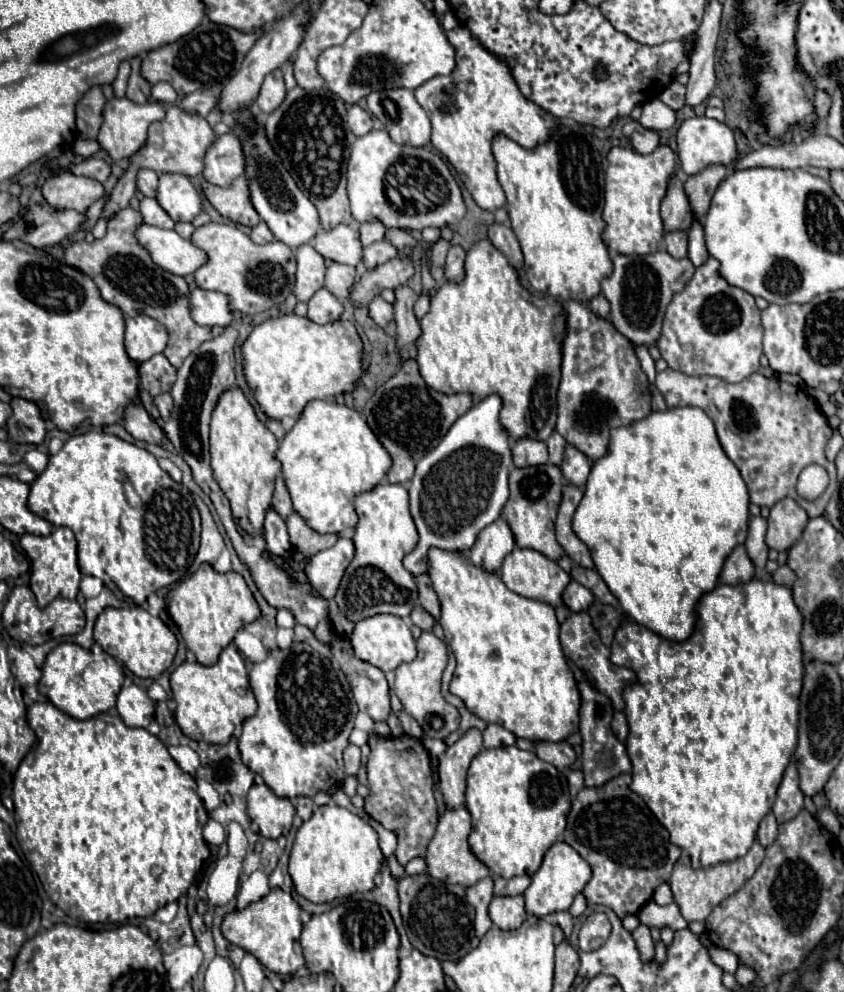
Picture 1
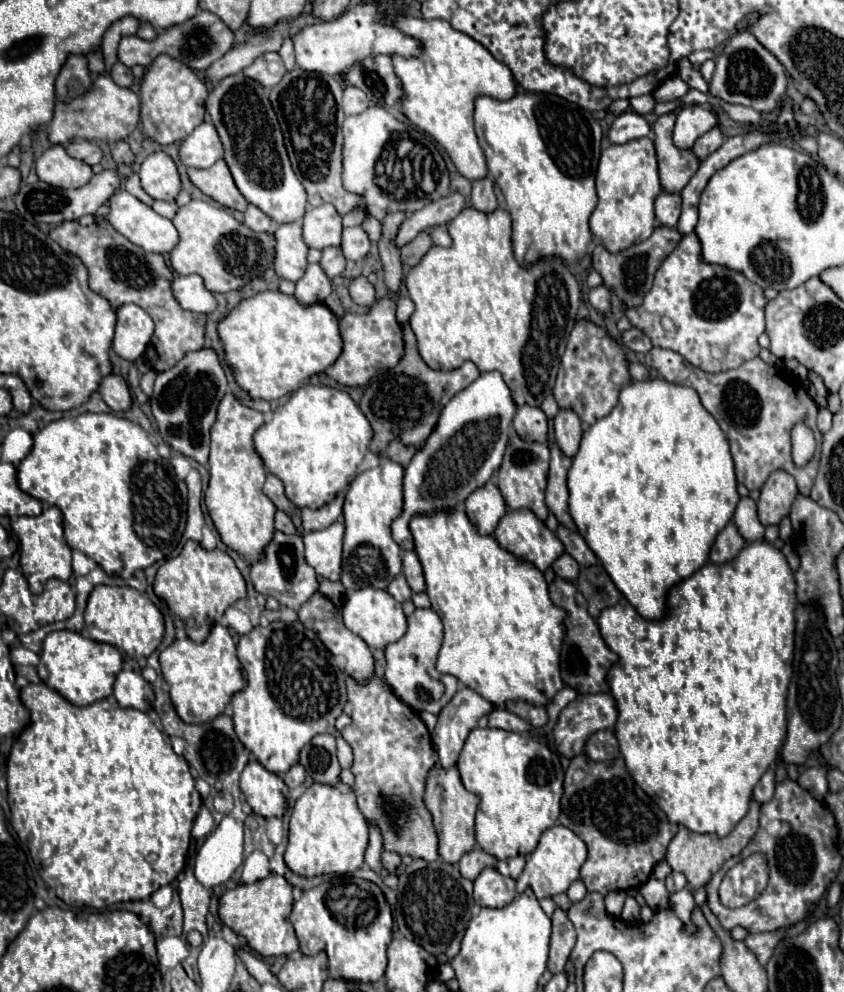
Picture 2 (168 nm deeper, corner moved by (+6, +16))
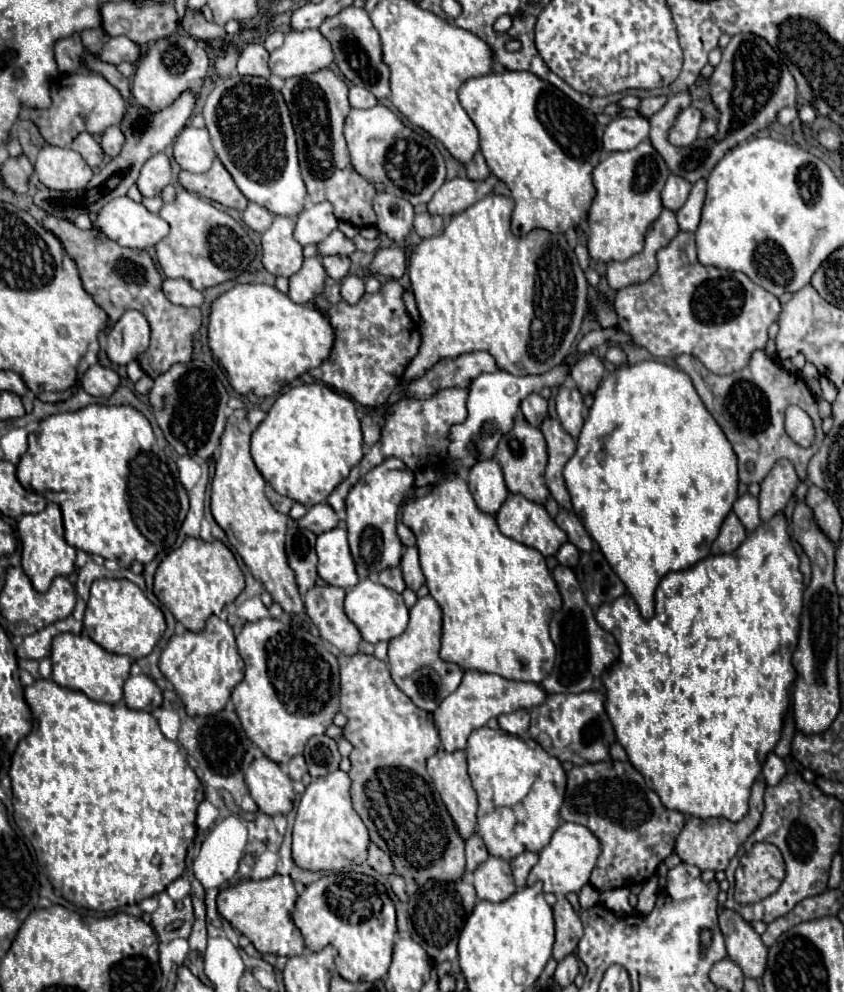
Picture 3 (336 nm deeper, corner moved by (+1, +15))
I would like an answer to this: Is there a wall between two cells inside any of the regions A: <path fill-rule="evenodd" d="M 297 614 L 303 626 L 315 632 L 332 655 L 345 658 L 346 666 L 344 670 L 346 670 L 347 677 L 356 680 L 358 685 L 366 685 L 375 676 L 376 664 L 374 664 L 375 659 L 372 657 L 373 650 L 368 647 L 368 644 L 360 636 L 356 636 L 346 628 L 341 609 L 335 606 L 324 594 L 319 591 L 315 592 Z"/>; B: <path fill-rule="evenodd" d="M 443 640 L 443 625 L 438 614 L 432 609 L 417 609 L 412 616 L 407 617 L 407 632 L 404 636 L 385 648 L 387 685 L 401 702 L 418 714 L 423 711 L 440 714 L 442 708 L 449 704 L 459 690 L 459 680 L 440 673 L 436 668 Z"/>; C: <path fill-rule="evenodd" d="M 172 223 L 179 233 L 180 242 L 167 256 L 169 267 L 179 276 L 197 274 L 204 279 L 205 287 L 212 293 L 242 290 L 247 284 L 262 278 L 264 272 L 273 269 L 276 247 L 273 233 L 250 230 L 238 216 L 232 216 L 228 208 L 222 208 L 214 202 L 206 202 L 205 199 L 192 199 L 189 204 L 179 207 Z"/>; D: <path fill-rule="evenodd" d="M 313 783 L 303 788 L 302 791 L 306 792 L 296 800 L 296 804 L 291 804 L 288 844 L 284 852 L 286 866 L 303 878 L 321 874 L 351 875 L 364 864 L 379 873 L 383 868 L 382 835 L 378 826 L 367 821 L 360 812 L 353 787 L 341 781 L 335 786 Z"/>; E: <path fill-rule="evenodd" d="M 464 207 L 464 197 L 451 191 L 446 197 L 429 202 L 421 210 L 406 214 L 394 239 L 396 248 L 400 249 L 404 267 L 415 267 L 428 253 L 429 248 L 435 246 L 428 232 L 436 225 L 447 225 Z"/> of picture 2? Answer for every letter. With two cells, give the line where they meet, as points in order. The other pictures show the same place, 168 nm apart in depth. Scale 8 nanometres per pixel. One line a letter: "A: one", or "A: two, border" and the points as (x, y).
A: one
B: one
C: one
D: two, border (367, 821), (368, 843), (364, 852), (364, 863)
E: two, border (427, 232), (425, 230), (420, 231), (400, 249)

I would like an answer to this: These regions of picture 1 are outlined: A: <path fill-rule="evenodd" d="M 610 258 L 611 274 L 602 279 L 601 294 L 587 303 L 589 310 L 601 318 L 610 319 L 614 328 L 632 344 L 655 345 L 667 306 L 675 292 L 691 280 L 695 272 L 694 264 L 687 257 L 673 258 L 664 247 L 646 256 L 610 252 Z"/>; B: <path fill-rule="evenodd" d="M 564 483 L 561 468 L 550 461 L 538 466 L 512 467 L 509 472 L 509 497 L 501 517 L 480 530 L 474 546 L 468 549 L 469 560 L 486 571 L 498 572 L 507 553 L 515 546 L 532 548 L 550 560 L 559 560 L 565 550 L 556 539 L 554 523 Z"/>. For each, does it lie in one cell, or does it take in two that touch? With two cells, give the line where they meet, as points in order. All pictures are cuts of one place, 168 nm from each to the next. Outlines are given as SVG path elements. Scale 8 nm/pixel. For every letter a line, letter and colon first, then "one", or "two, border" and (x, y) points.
A: two, border (601, 292), (610, 306), (609, 318)
B: two, border (501, 517), (509, 526), (516, 545)

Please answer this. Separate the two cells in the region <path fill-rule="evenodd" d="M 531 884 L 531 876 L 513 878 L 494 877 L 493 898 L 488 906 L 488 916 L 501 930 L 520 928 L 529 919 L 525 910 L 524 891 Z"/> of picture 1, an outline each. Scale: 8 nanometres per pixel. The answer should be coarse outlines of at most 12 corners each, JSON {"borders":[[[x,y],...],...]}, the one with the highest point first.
{"borders":[[[531,876],[494,877],[493,895],[519,896]],[[524,895],[495,896],[488,916],[501,930],[529,919]]]}

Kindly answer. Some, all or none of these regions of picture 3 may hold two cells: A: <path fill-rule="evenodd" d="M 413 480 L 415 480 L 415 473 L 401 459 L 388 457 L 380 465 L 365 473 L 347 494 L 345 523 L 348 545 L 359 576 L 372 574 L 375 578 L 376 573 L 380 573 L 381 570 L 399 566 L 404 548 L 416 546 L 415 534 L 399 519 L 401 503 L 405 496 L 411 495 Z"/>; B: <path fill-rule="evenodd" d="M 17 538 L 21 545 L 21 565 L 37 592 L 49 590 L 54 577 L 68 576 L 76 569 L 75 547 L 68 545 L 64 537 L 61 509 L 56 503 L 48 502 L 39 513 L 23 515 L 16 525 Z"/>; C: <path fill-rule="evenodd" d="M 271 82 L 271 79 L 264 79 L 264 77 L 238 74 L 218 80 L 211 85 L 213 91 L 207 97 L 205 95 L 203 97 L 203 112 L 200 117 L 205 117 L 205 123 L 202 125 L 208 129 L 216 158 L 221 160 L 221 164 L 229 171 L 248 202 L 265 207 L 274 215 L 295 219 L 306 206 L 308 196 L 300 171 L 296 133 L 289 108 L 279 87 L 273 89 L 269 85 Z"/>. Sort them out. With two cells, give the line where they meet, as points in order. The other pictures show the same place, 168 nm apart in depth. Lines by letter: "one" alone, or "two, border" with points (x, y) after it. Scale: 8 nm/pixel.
A: two, border (399, 519), (396, 525), (396, 532), (400, 543), (404, 547)
B: one
C: one

